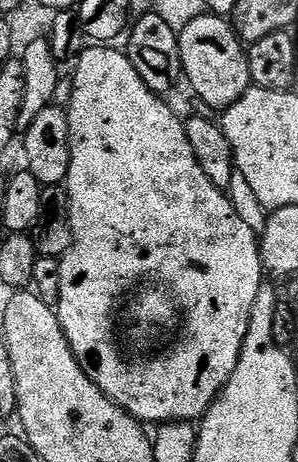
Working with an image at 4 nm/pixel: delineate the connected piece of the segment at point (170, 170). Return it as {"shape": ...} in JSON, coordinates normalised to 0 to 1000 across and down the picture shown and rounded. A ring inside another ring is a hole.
{"shape":[[[383,100],[289,102],[258,115],[262,141],[242,149],[248,169],[242,212],[218,236],[235,275],[235,357],[215,400],[221,444],[235,448],[235,530],[195,563],[201,576],[201,645],[188,660],[195,695],[228,732],[228,749],[242,749],[242,766],[268,801],[282,801],[282,810],[295,810],[295,818],[309,818],[309,827],[336,835],[352,857],[376,861],[376,870],[399,874],[419,892],[473,909],[480,920],[527,922],[584,911],[664,913],[705,885],[708,870],[742,853],[745,838],[758,833],[779,801],[792,797],[819,745],[819,723],[832,719],[846,654],[859,654],[859,636],[872,632],[872,619],[886,610],[879,552],[866,539],[872,511],[859,496],[832,489],[832,481],[819,481],[819,472],[805,472],[805,463],[792,463],[768,422],[721,403],[698,385],[698,377],[685,377],[685,368],[671,368],[671,351],[658,351],[658,333],[644,333],[644,316],[631,316],[631,290],[614,253],[597,253],[544,219],[554,214],[487,182],[426,115],[409,108],[393,113]],[[487,597],[547,597],[550,604],[570,606],[587,636],[570,636],[530,615],[477,606]],[[423,630],[430,667],[396,697],[389,723],[423,747],[463,762],[544,762],[520,779],[463,779],[446,788],[443,781],[409,773],[409,762],[383,738],[383,673],[396,667],[396,647]]]}

